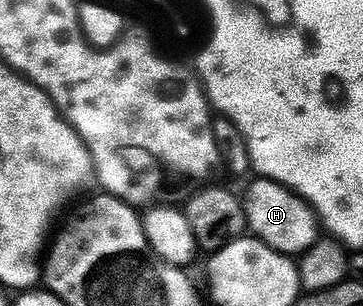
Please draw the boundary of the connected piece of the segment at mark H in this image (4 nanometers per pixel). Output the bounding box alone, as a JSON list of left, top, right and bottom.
[244,179,320,255]

